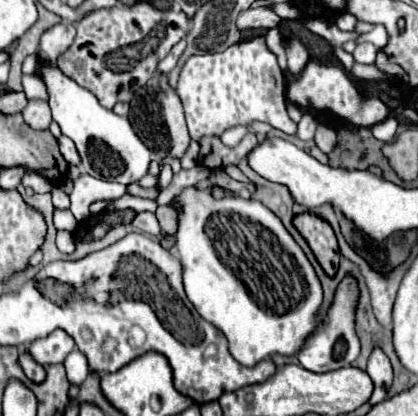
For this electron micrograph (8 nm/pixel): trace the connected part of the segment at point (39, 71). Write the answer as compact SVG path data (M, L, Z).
M37 53L25 57L23 73L39 75L41 81L47 85L53 121L57 121L61 127L61 133L67 135L75 143L79 157L81 157L79 167L87 175L95 179L111 181L111 183L129 185L129 183L137 183L149 173L149 165L155 157L145 147L145 143L135 135L127 117L121 117L115 111L101 107L101 103L91 91L85 91L85 87L69 79L59 67L51 63L41 63L41 57Z

